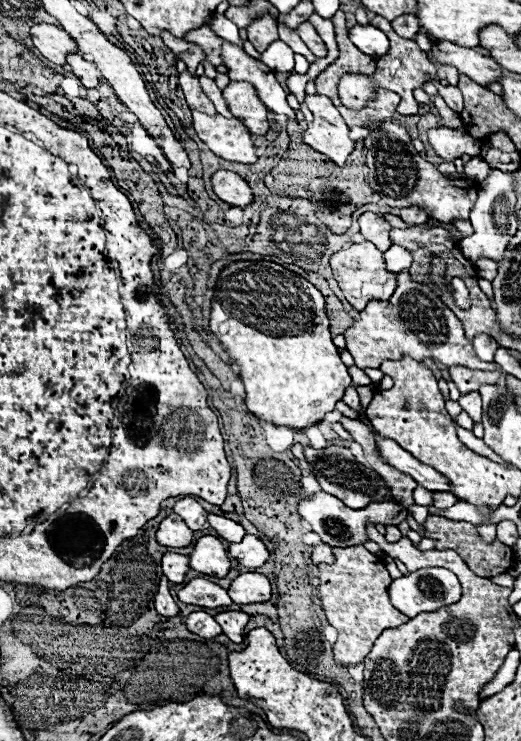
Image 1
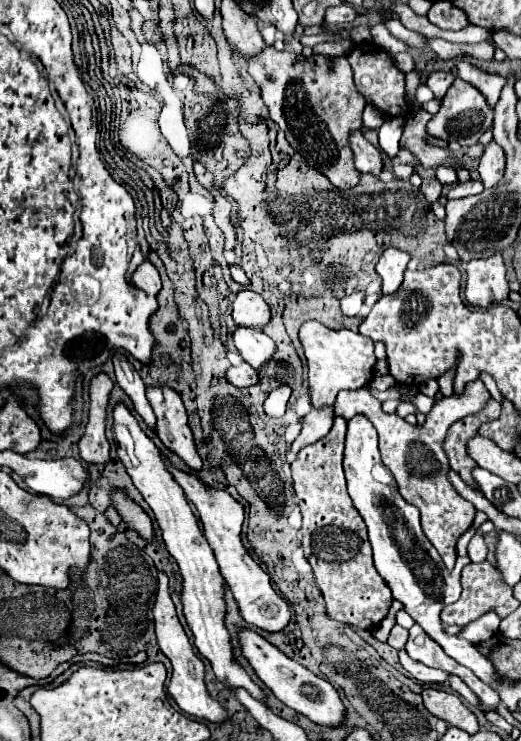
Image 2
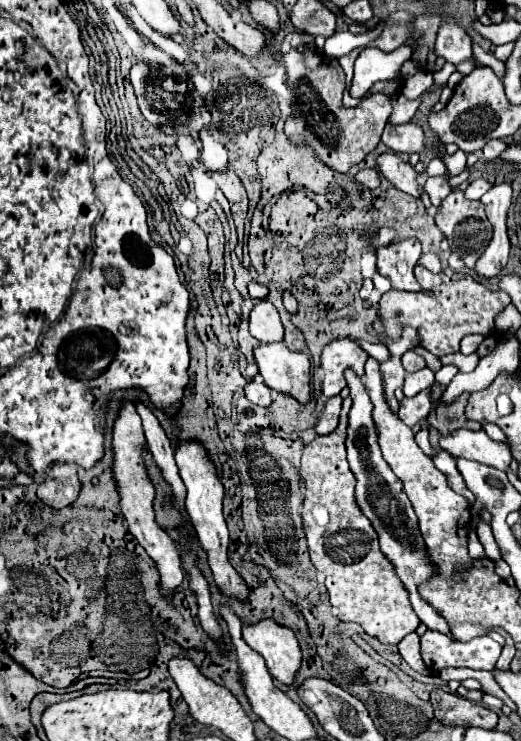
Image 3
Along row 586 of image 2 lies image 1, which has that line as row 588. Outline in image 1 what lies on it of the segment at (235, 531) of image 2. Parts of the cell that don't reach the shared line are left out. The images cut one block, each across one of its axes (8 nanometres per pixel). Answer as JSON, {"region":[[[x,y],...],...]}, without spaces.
{"region":[[[246,572],[240,574],[228,588],[230,598],[234,604],[256,604],[256,602],[268,602],[272,598],[272,584],[264,574],[258,572]]]}

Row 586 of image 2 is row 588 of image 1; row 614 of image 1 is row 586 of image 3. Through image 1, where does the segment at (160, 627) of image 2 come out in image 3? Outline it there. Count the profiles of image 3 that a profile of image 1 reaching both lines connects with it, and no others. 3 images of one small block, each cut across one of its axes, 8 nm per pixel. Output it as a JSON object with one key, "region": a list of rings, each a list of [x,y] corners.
{"region":[[[124,402],[120,416],[114,424],[114,478],[118,482],[118,492],[122,496],[120,508],[124,512],[124,518],[128,522],[130,532],[136,536],[140,546],[148,552],[148,556],[156,562],[160,576],[162,576],[162,594],[170,600],[170,594],[176,586],[182,584],[184,572],[180,564],[180,554],[168,532],[156,522],[154,514],[154,498],[156,498],[156,488],[148,476],[146,464],[142,460],[142,454],[146,450],[146,438],[144,438],[144,428],[140,422],[140,416],[136,412],[136,406],[132,402]]]}

